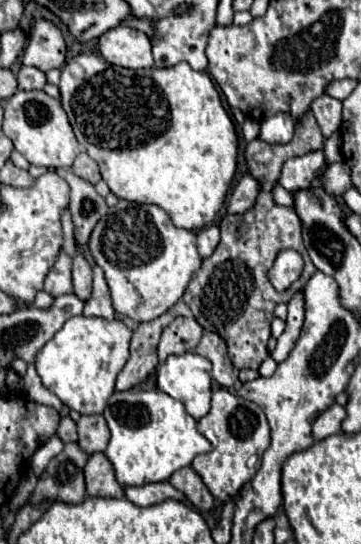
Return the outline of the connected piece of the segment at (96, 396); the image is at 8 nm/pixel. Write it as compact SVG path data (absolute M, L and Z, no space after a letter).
M71 317L61 331L41 349L37 355L37 373L43 385L53 391L69 409L91 415L101 413L113 395L115 377L129 361L129 343L133 329L121 317L103 319L103 317Z

